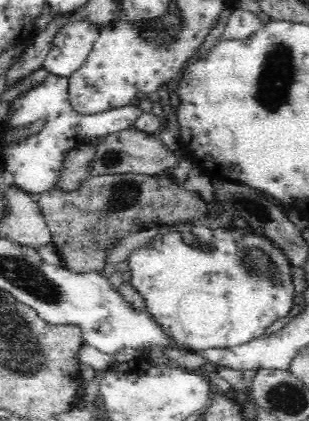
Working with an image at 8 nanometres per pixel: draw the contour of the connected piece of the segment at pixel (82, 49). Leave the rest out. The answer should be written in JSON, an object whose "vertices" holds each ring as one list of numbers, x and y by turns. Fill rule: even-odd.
{"vertices":[[85,20,64,26,53,39,44,61,45,71,64,78,73,75,83,67,99,34,99,26]]}

